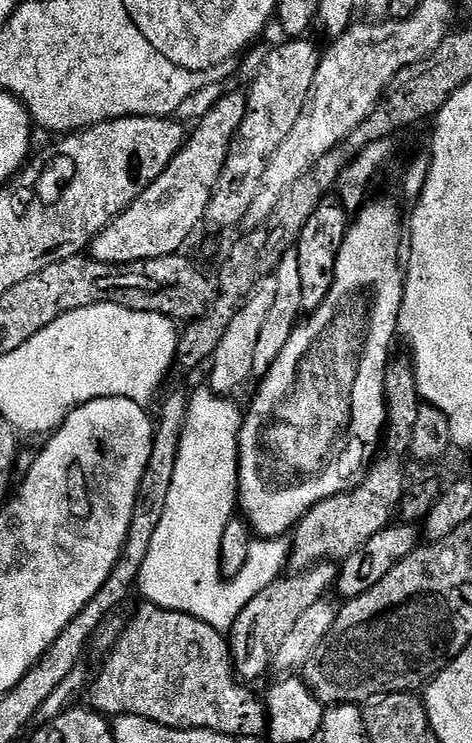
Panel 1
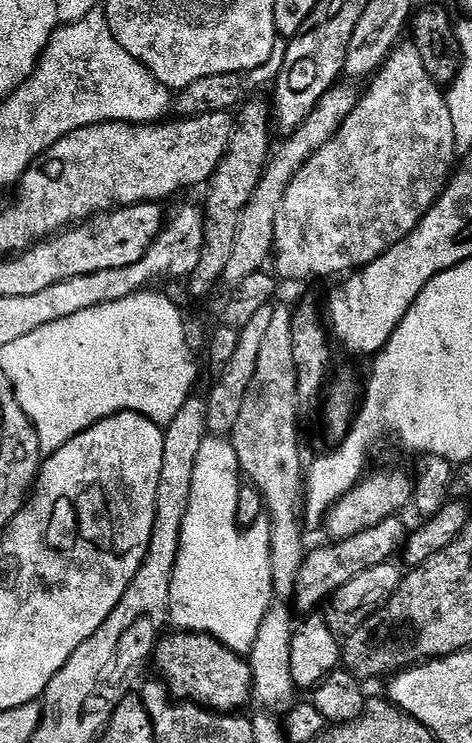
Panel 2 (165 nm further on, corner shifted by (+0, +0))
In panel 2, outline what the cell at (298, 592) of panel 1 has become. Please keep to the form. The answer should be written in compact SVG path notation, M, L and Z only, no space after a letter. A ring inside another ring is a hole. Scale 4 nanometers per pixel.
M399 515L386 518L378 526L370 526L370 530L362 530L362 534L354 534L350 538L339 542L327 542L321 548L316 548L307 553L300 567L300 573L296 578L296 591L294 593L294 608L300 614L312 614L317 611L316 608L320 603L323 605L337 590L342 586L346 586L346 582L350 582L350 578L358 578L358 574L362 574L370 566L382 566L389 563L393 559L392 556L401 551L405 546L405 540L408 539L410 528L400 521Z

